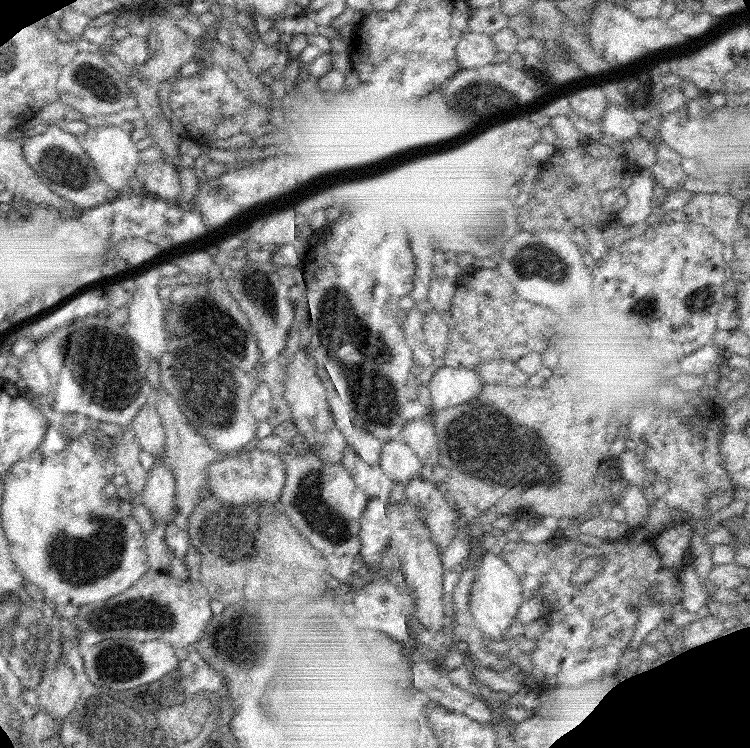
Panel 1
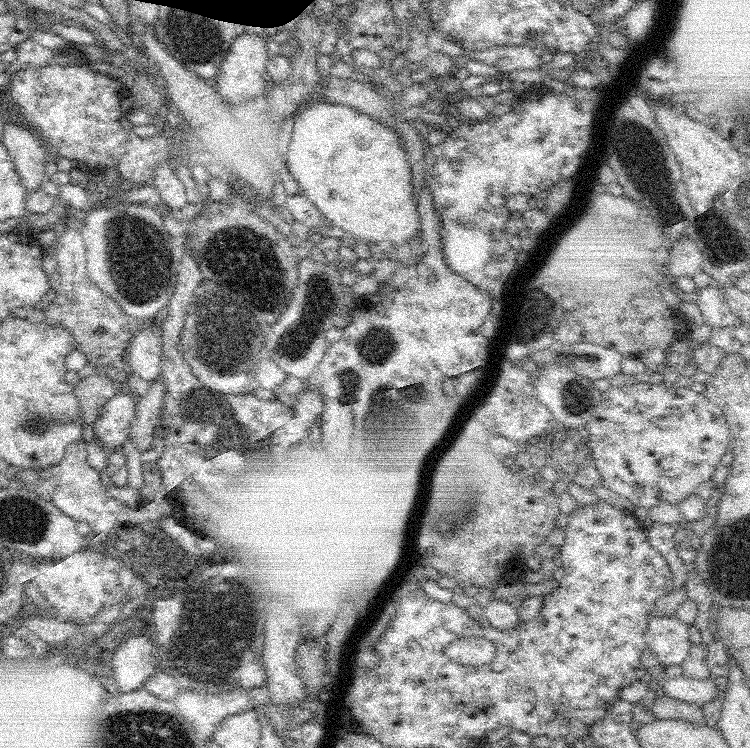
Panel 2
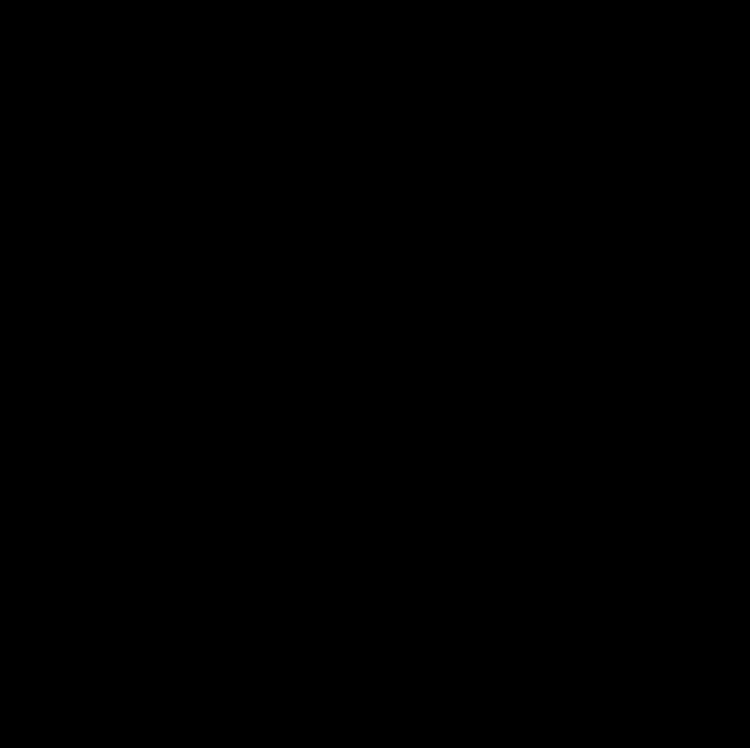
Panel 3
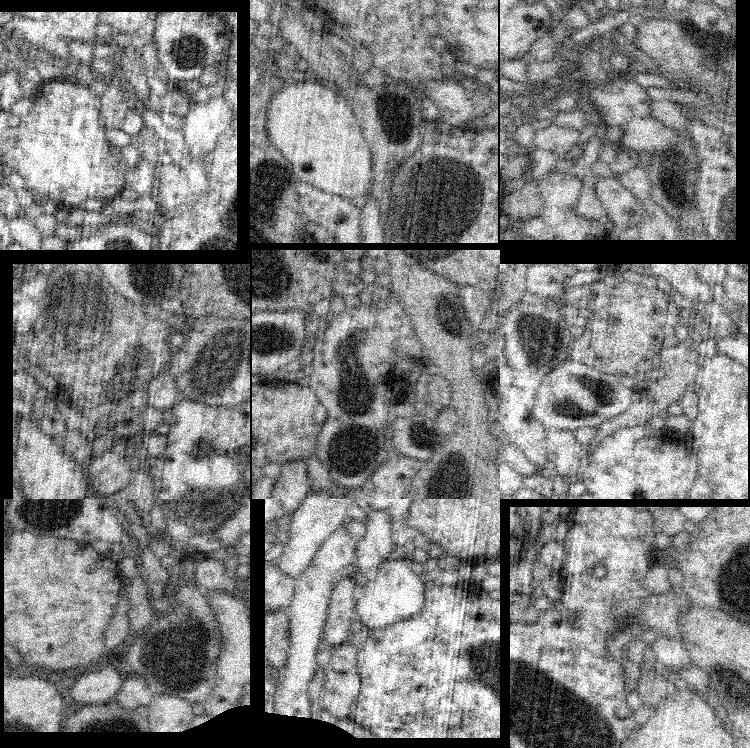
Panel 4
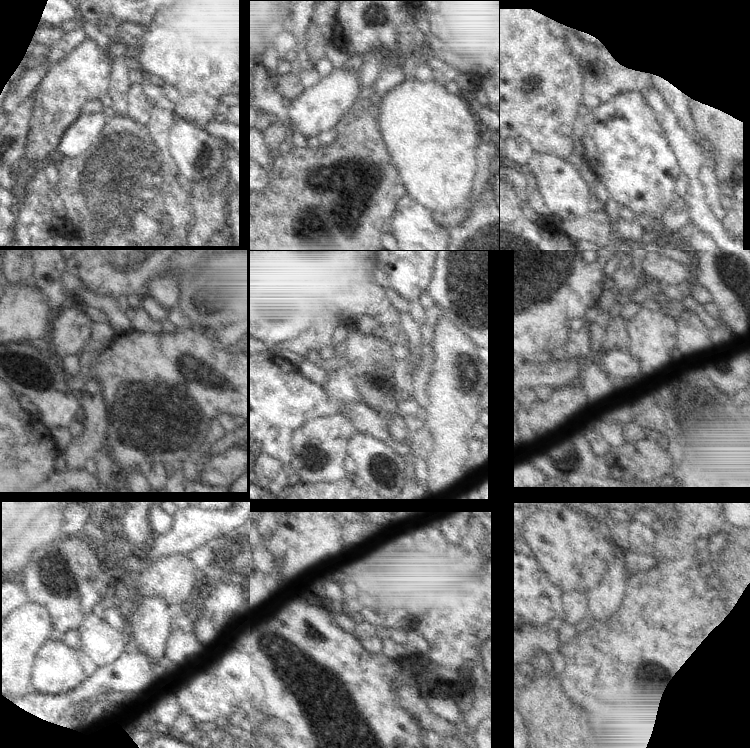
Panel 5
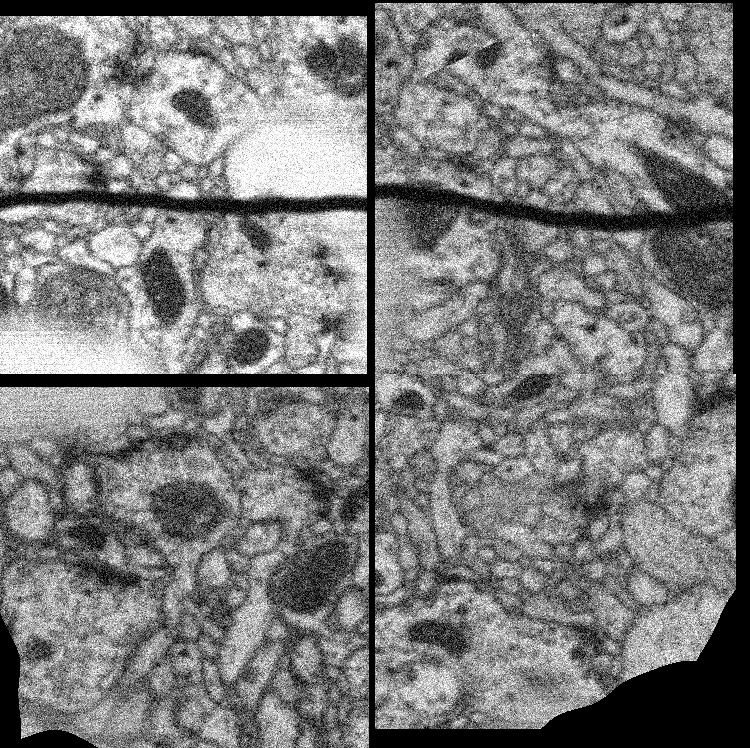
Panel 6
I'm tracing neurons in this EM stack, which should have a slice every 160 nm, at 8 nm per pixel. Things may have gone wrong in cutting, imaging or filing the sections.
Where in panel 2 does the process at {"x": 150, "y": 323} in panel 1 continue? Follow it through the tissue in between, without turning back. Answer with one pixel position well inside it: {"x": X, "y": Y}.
{"x": 217, "y": 441}

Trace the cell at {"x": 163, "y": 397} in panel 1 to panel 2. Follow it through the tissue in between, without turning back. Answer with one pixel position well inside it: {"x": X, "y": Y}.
{"x": 141, "y": 431}

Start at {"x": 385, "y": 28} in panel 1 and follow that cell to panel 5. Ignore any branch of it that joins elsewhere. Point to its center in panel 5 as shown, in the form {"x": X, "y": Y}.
{"x": 522, "y": 268}

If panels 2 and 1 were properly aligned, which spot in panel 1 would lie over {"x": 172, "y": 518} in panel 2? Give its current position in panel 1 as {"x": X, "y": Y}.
{"x": 239, "y": 617}

